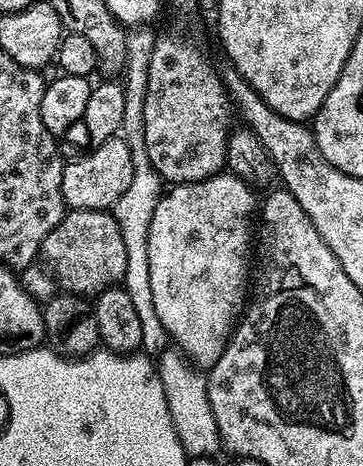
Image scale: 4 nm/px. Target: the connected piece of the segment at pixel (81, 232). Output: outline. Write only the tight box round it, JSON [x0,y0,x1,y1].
[41,209,127,299]

